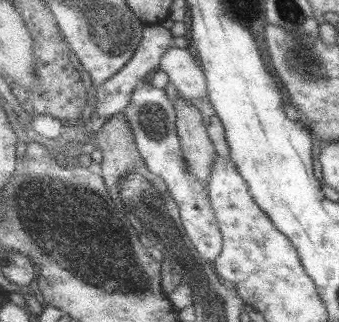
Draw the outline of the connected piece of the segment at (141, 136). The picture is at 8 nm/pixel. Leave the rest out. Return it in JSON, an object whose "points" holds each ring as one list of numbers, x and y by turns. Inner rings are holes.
{"points":[[145,83,135,89,131,103,125,111,137,136,138,150,147,162,149,169,164,179,169,191,178,203,181,217,188,236,206,262,215,264,221,256,225,238,217,219,217,212,207,186,190,170,184,154,183,144,177,129,177,110,168,98,166,90]]}

